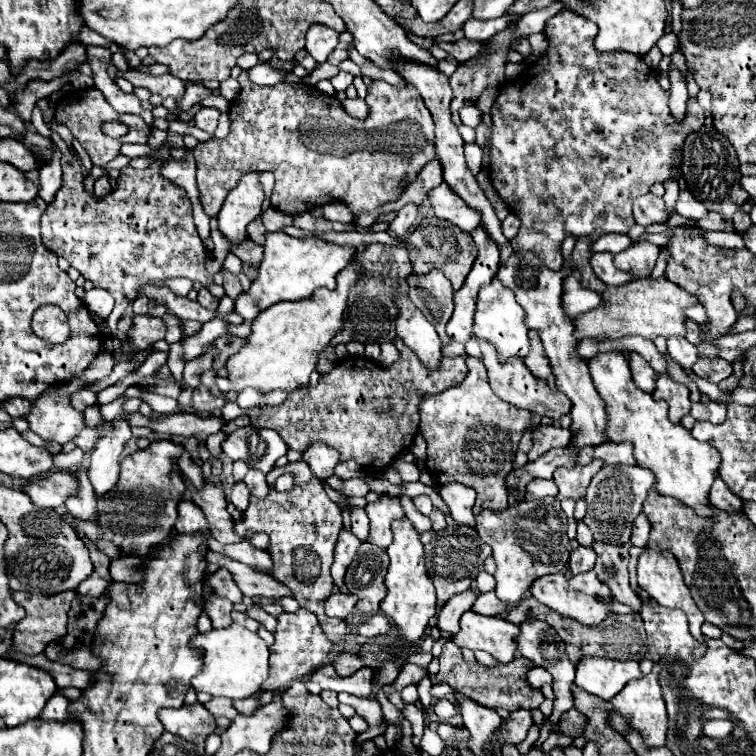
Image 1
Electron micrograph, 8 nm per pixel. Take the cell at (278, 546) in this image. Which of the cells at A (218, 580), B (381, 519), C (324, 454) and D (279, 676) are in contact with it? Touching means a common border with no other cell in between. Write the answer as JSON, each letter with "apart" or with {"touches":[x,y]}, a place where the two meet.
{"A":"apart","B":"apart","C":{"touches":[311,469]},"D":{"touches":[312,612]}}

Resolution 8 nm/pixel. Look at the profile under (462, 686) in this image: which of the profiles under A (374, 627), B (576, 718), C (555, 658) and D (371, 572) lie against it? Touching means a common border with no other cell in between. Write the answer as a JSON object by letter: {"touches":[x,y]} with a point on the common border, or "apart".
{"A":"apart","B":"apart","C":{"touches":[526,658]},"D":"apart"}

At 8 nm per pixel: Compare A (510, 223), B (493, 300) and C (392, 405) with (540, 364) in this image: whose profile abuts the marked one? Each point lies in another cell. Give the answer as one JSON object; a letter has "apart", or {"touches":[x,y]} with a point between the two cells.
{"A":"apart","B":{"touches":[530,344]},"C":"apart"}

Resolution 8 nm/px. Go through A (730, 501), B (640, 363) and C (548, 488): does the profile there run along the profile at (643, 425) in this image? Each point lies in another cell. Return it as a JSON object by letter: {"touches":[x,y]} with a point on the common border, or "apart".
{"A":{"touches":[709,489]},"B":{"touches":[633,379]},"C":"apart"}

